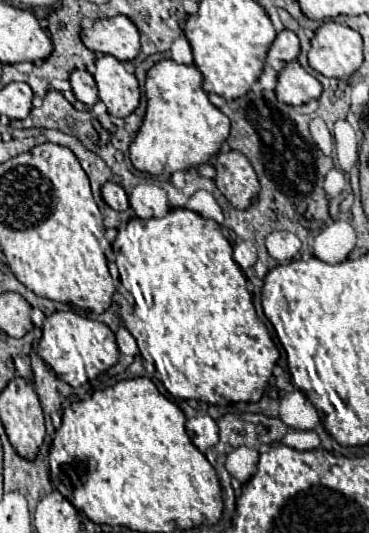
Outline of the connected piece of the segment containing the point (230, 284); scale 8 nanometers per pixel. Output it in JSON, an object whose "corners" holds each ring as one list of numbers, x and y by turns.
{"corners":[[172,209,162,219,134,217,118,229,112,249,121,284,128,291,126,305,120,307,120,319,136,339,140,353,148,353,154,359,156,377,168,393,178,399,196,399,208,405,260,401,280,353,266,325,262,323,260,327,252,297,246,289,246,277,232,259,232,245,220,225,190,209]]}

